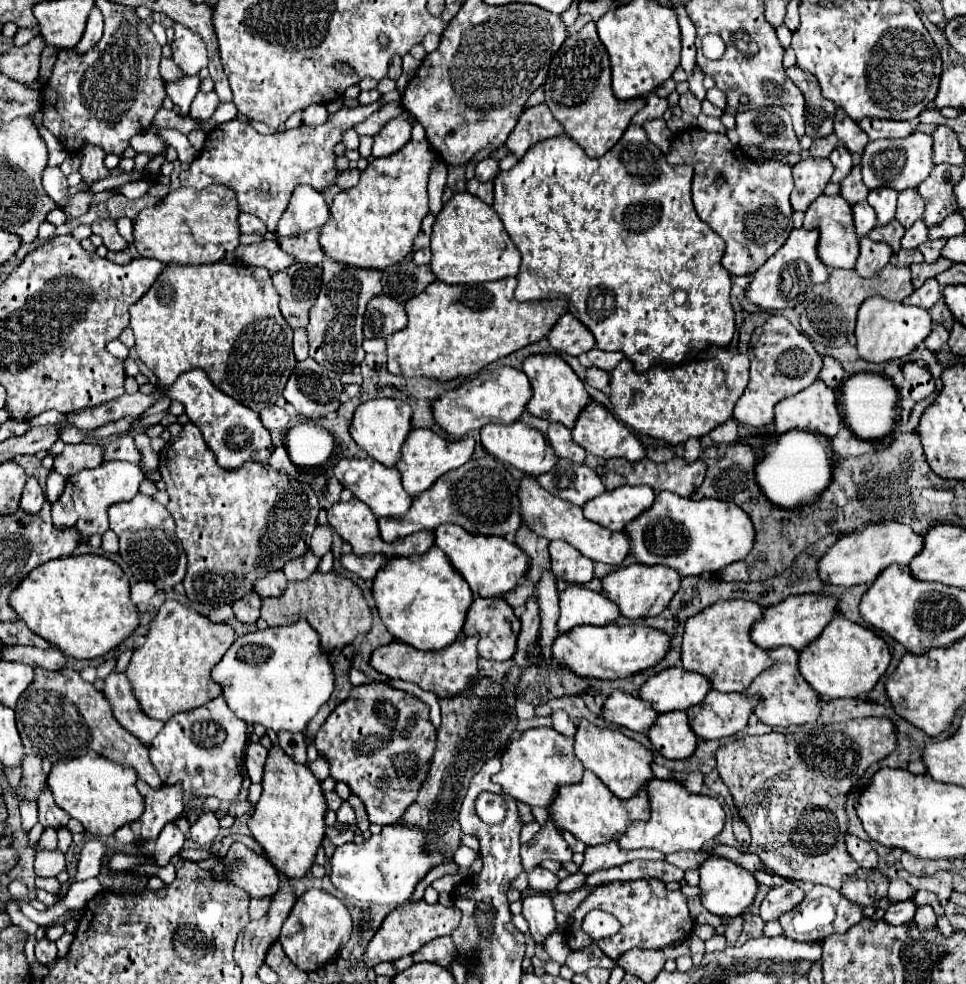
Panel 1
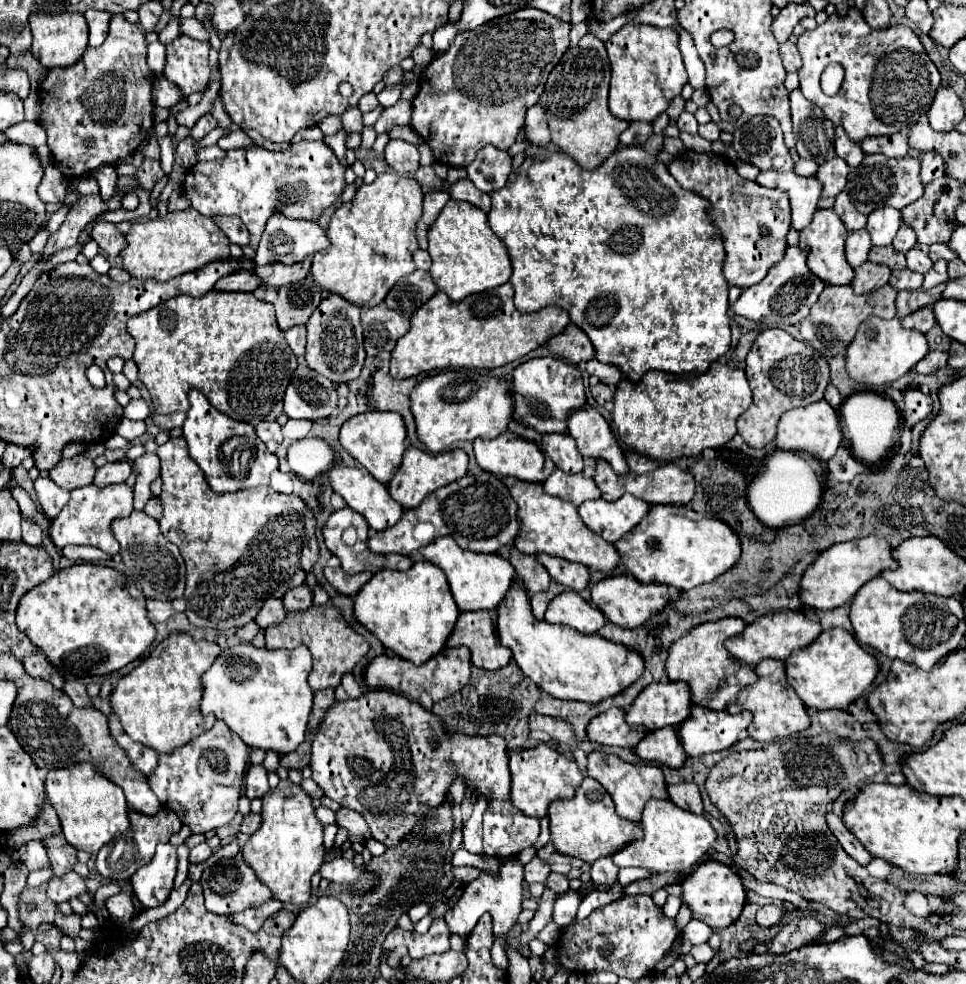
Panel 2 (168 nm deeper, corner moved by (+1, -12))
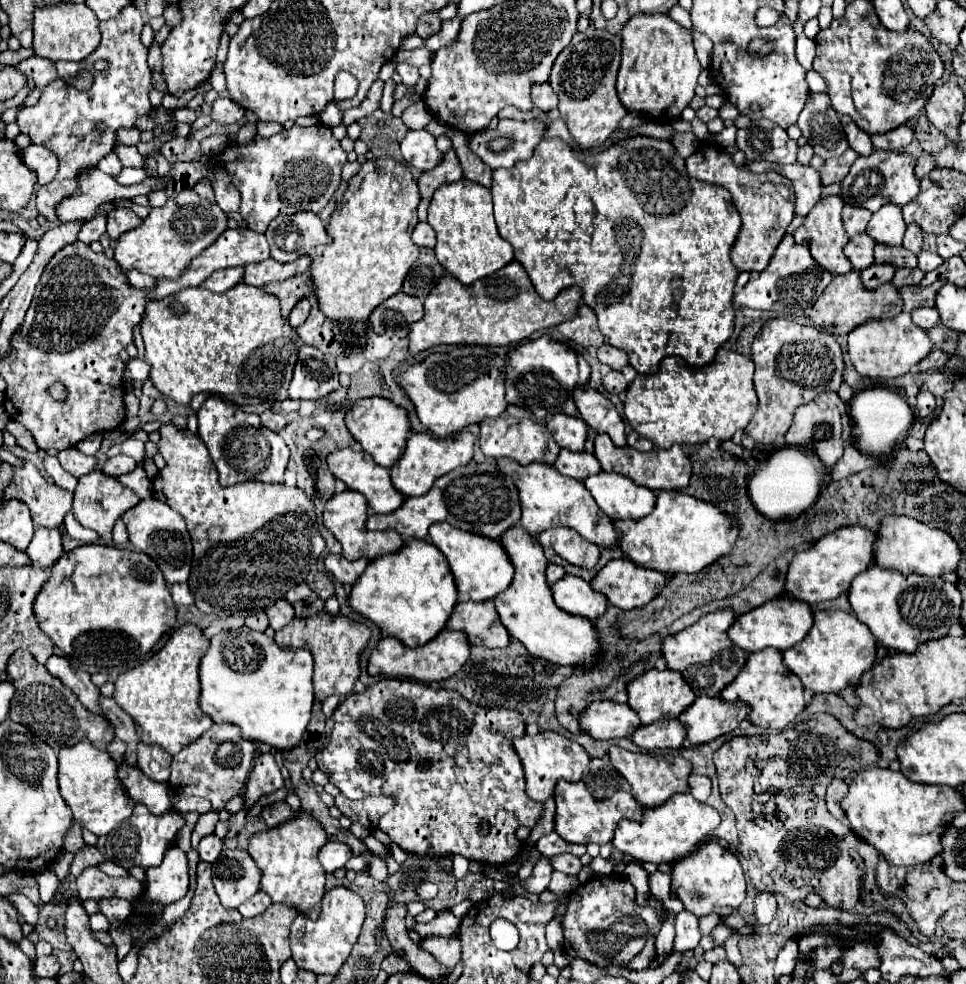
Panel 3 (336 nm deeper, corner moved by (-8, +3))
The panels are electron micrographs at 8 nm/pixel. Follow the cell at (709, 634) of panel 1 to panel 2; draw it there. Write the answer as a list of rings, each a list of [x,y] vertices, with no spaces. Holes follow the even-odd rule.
[[[725,617],[713,623],[697,625],[693,631],[677,639],[673,647],[669,647],[669,657],[665,661],[665,673],[669,681],[683,681],[689,685],[691,705],[701,705],[713,711],[721,711],[725,709],[727,703],[737,699],[737,693],[743,687],[747,687],[749,683],[755,683],[757,675],[753,667],[749,667],[747,663],[741,663],[739,659],[733,659],[723,645],[725,639],[729,639],[731,635],[737,635],[741,629],[745,629],[743,619]]]

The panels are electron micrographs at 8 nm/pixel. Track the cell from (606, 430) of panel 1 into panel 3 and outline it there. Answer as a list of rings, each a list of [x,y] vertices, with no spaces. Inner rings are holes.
[[[578,386],[574,390],[574,402],[582,420],[596,432],[606,432],[616,446],[626,446],[624,422],[614,404],[590,386]]]

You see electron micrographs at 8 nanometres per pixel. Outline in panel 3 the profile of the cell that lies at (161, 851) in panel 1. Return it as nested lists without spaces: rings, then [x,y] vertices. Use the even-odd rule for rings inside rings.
[[[172,846],[166,852],[160,866],[146,868],[146,890],[144,896],[150,902],[170,904],[180,900],[188,892],[188,860],[182,848]]]

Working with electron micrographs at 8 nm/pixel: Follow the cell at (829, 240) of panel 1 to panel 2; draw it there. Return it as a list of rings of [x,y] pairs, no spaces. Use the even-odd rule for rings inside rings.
[[[817,209],[811,225],[801,231],[801,241],[803,245],[809,247],[807,265],[811,273],[815,273],[827,285],[849,285],[853,281],[853,269],[849,267],[849,263],[845,263],[845,253],[843,253],[845,239],[847,239],[845,225],[841,223],[841,219],[837,219],[833,209]]]

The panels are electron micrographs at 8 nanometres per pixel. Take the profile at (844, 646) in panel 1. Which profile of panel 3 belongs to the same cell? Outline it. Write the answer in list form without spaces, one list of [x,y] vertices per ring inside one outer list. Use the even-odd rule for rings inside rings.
[[[816,610],[814,628],[800,644],[784,650],[782,656],[788,670],[802,680],[804,688],[810,688],[814,694],[836,694],[848,686],[858,686],[862,674],[874,666],[876,640],[854,614],[842,610]]]

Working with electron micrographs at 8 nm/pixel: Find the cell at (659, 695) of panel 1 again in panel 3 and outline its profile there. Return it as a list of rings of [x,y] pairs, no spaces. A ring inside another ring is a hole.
[[[652,668],[650,672],[634,678],[634,682],[630,682],[626,690],[628,690],[628,706],[640,716],[642,724],[652,724],[654,720],[660,718],[678,718],[696,698],[686,680],[682,680],[682,674],[674,670]]]

